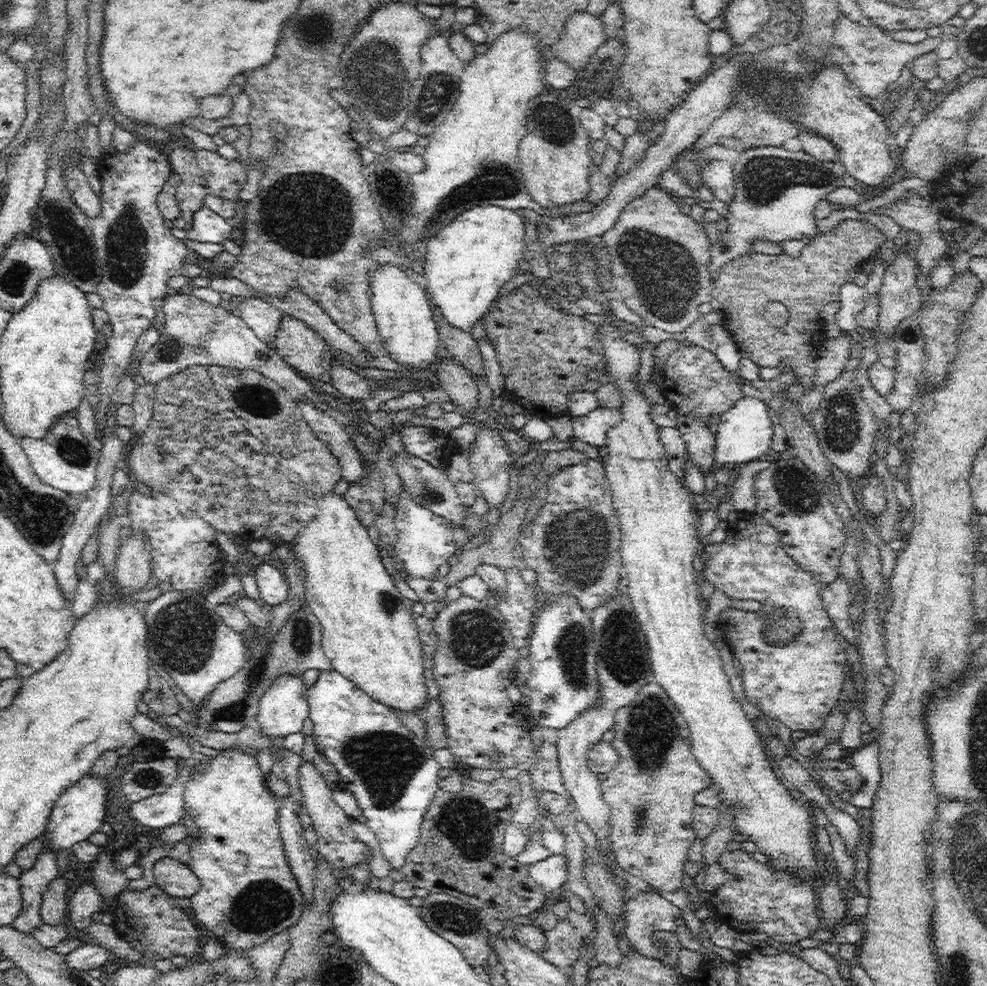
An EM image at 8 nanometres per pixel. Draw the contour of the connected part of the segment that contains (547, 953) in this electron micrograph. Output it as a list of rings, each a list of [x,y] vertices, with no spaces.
[[[560,919],[553,930],[545,932],[546,948],[540,955],[552,965],[569,970],[584,950],[584,938],[577,936],[568,919]]]

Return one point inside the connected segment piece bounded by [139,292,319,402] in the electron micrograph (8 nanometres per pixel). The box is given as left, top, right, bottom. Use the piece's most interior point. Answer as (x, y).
(196, 332)

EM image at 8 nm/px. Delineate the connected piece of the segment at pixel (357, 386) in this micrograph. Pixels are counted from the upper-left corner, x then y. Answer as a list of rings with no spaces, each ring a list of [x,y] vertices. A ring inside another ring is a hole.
[[[333,356],[331,366],[331,390],[342,395],[344,398],[352,398],[355,403],[358,399],[371,398],[372,387],[368,378],[364,378],[355,371],[348,369],[342,363],[336,363]]]

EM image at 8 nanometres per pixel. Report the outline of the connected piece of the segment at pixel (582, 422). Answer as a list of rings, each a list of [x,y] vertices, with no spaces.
[[[596,407],[584,416],[571,417],[572,436],[575,440],[587,442],[605,449],[607,432],[622,420],[621,408]]]

